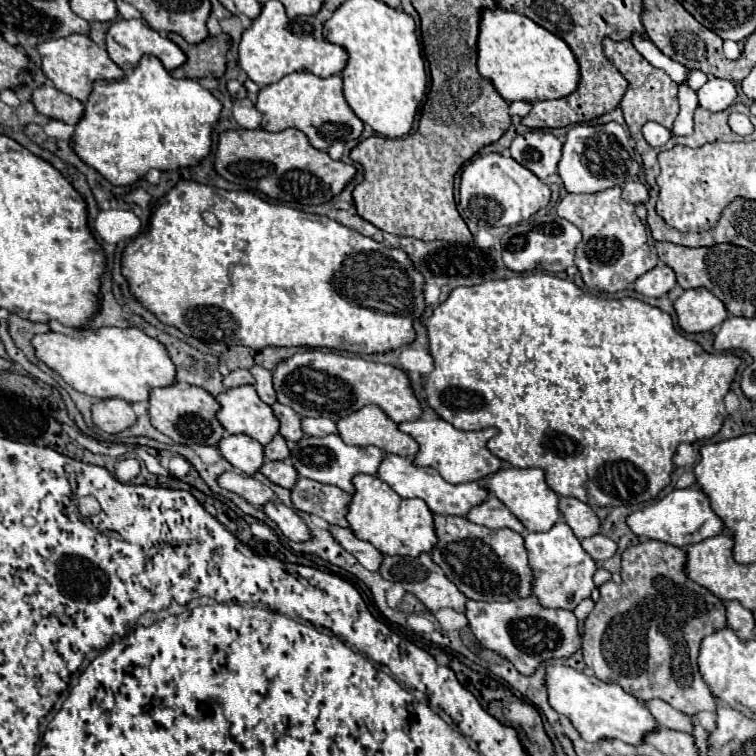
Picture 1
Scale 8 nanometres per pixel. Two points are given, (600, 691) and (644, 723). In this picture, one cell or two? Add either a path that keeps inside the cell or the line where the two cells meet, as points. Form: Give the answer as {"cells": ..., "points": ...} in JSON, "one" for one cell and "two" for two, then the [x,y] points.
{"cells":"one","points":[[616,703],[642,719]]}

